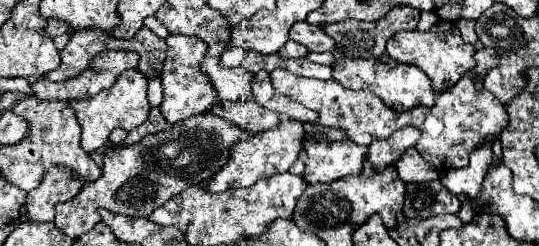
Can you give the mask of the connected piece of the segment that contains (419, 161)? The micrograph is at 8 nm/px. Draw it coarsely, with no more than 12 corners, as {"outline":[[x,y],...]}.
{"outline":[[409,148],[395,166],[403,182],[439,178],[415,148]]}

